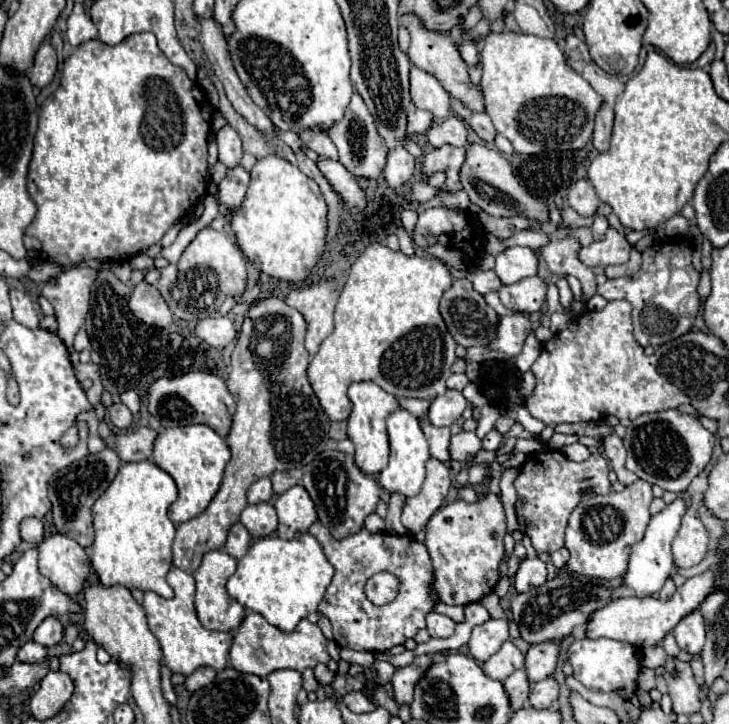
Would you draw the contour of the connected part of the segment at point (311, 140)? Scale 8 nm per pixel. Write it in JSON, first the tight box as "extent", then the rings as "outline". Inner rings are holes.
{"extent":[299,130,337,160],"outline":[[[305,130],[305,132],[299,132],[299,138],[307,144],[307,148],[315,150],[317,154],[323,154],[327,158],[333,158],[337,160],[337,148],[335,144],[329,140],[329,136],[321,130]]]}

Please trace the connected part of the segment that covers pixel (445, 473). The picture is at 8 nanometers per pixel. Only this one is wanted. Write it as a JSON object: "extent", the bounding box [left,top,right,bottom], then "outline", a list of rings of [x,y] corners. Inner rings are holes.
{"extent":[403,458,451,534],"outline":[[[431,458],[427,462],[427,476],[423,482],[423,488],[417,496],[409,496],[403,508],[403,524],[413,534],[423,530],[429,522],[429,518],[439,510],[443,500],[447,498],[451,486],[451,474],[447,464],[439,462],[437,458]]]}

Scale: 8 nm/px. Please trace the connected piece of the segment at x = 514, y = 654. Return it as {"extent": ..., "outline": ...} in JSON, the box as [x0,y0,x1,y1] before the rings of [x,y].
{"extent":[483,640,523,680],"outline":[[[507,640],[501,650],[497,654],[493,654],[485,664],[483,664],[483,672],[493,678],[493,680],[505,680],[507,676],[511,676],[517,668],[523,668],[523,654],[519,652],[519,648]]]}

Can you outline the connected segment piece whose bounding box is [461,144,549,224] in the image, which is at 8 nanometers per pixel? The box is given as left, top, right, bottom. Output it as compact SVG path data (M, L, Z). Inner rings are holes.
M469 144L465 148L465 164L461 166L461 184L467 192L469 200L489 212L491 216L523 216L533 220L533 224L549 222L549 210L537 198L533 198L513 174L509 162L503 158L501 152L489 148L487 144Z

